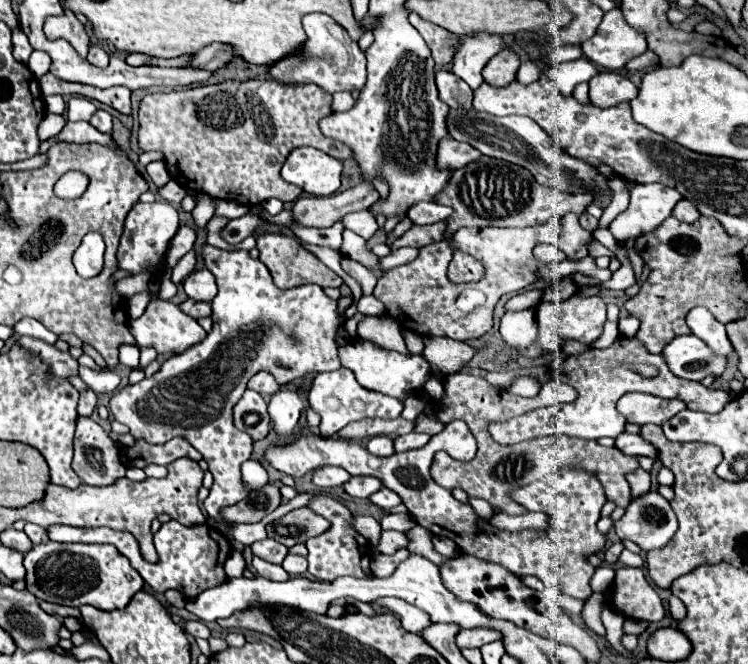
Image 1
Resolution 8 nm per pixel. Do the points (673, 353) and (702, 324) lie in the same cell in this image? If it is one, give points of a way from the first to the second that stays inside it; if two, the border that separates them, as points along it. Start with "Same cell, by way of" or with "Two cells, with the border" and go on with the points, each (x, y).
Two cells, with the border (690, 333), (703, 340), (712, 350), (712, 353), (720, 357), (729, 358)

